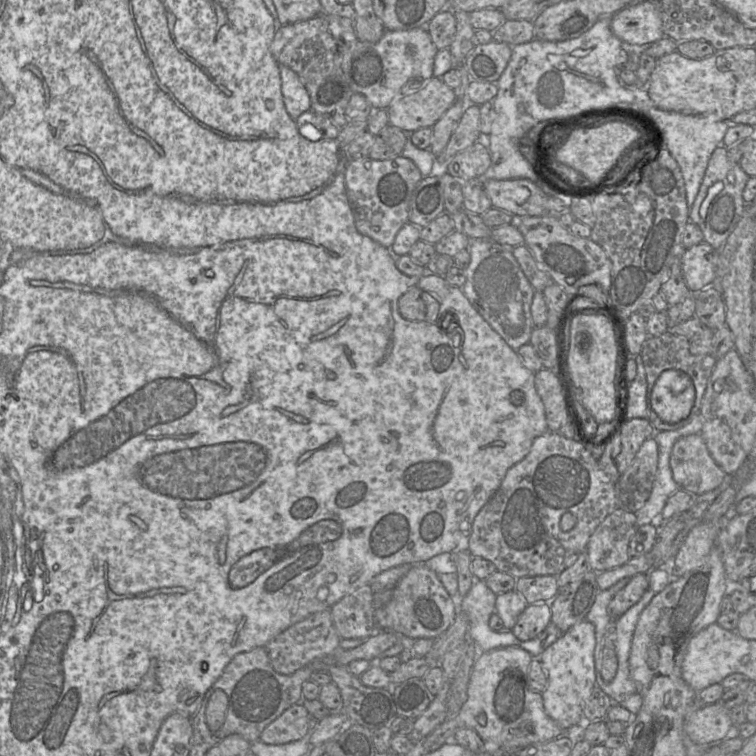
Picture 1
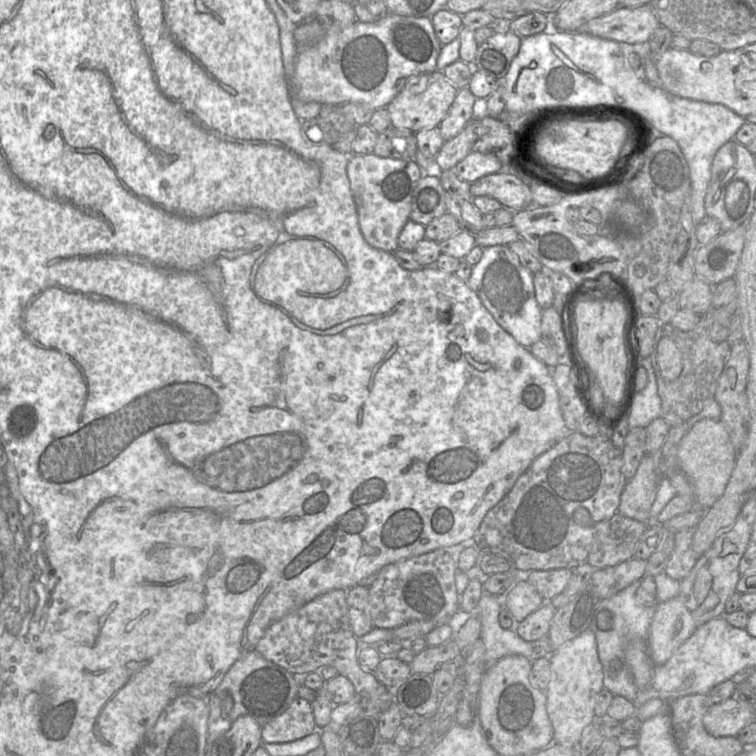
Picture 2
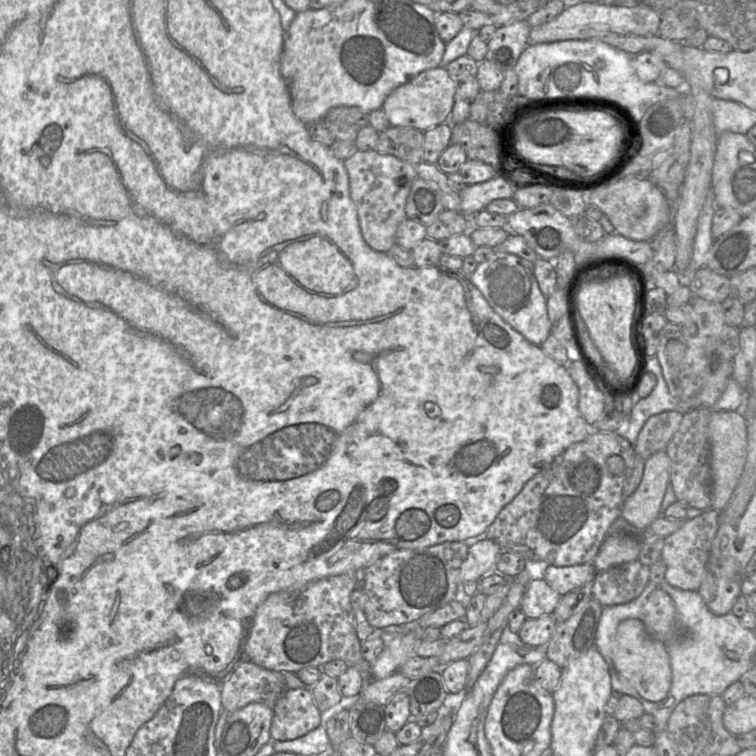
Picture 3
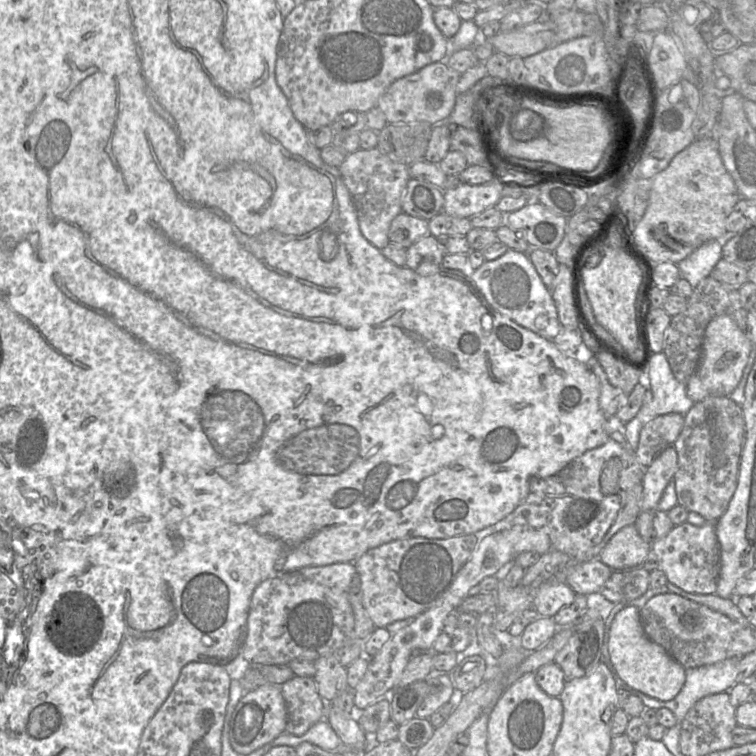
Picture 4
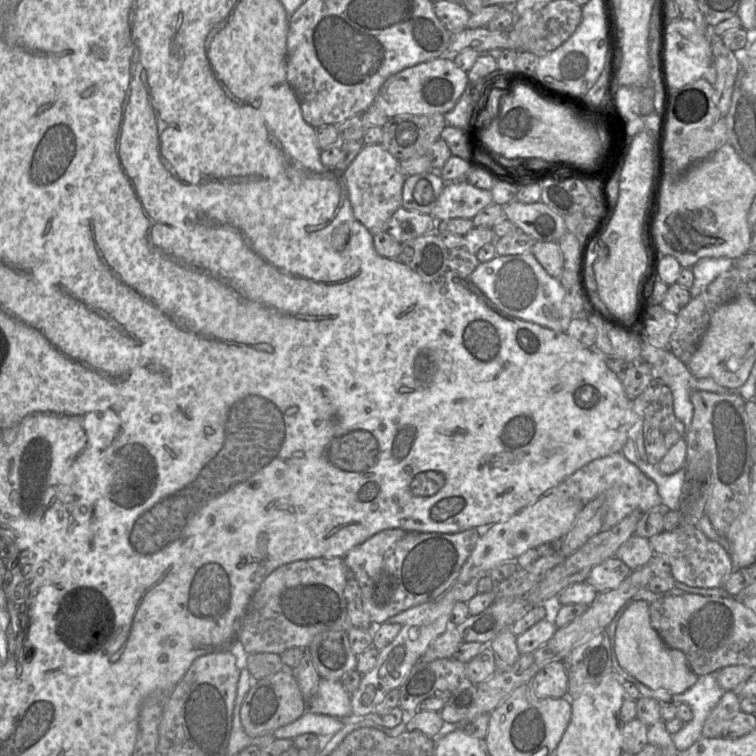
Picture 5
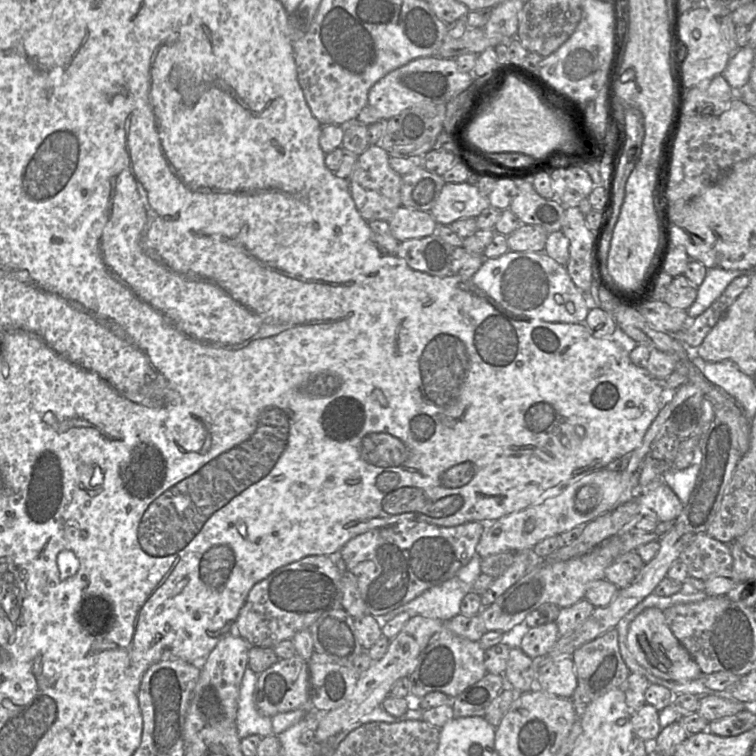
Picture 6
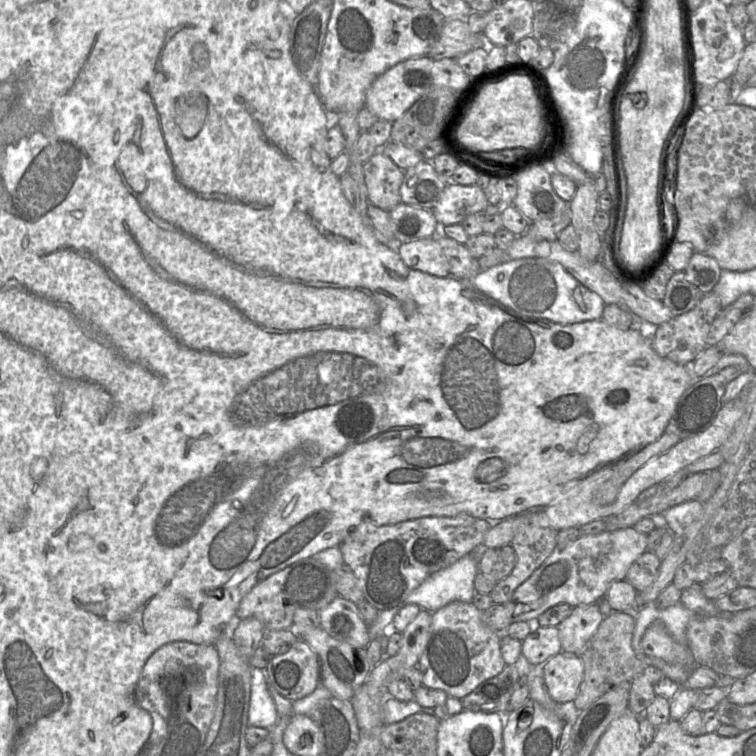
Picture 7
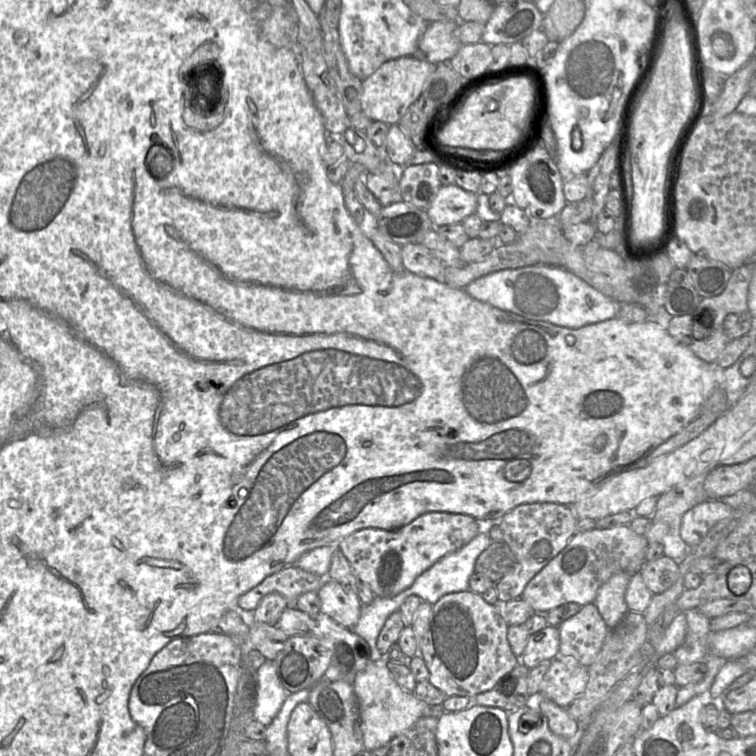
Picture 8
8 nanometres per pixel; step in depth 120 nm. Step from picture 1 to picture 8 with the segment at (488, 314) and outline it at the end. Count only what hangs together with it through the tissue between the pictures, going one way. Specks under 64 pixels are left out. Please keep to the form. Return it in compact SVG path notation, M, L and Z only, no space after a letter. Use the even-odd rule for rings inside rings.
M545 264L491 272L473 280L463 290L475 300L500 310L568 328L580 328L612 319L617 316L620 305L572 272Z

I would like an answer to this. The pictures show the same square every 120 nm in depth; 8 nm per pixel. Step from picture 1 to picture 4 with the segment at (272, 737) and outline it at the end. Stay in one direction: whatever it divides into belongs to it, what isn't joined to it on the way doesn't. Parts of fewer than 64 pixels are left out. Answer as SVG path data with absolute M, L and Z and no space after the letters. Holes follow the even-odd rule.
M295 675L280 688L287 708L286 733L301 736L324 719L326 702L318 693L314 677Z

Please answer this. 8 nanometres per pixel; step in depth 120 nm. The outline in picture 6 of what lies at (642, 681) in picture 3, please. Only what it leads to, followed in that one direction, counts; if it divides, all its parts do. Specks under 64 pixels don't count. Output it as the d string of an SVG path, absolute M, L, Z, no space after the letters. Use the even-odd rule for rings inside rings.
M647 608L630 624L627 646L635 660L654 676L676 682L686 682L701 677L700 667L672 633L663 611Z

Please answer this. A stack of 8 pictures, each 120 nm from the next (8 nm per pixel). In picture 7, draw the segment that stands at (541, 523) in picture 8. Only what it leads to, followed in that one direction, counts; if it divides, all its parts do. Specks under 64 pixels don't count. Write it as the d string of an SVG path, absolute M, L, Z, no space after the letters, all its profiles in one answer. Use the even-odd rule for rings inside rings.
M533 527L515 535L510 545L516 552L517 562L512 572L498 581L489 593L494 604L505 604L509 601L514 591L556 550L558 532L549 527Z

